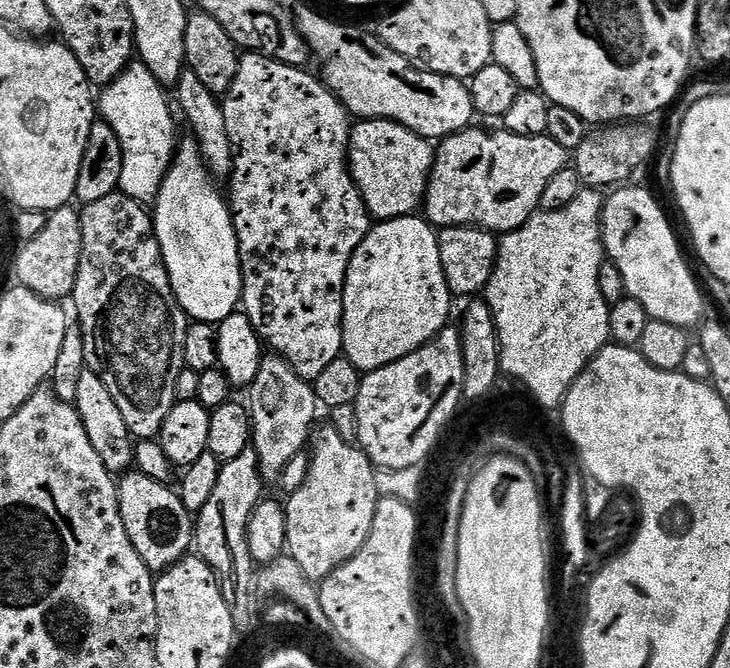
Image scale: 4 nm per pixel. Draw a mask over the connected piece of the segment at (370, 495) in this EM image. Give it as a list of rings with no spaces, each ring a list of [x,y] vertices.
[[[331,426],[317,427],[310,440],[310,459],[306,482],[298,491],[287,497],[284,513],[286,514],[286,552],[287,555],[302,566],[302,574],[306,574],[313,582],[325,580],[338,566],[342,566],[366,542],[372,529],[376,508],[382,499],[376,481],[377,469],[368,461],[368,455],[361,452],[356,444],[342,442],[338,430]]]

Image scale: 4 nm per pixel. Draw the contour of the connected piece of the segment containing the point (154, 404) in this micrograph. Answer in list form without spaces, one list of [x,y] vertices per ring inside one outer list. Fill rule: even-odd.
[[[119,190],[106,194],[98,202],[79,209],[82,222],[82,254],[76,271],[70,304],[76,307],[75,319],[84,339],[84,362],[87,371],[106,382],[114,403],[122,414],[130,434],[136,440],[155,440],[166,422],[166,414],[178,402],[176,379],[184,367],[182,342],[190,320],[172,292],[172,283],[158,246],[152,218],[141,201]]]

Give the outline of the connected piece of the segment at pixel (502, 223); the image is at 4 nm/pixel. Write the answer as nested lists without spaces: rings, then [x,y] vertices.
[[[469,126],[453,136],[445,136],[435,145],[432,173],[428,178],[428,189],[422,205],[423,215],[437,230],[469,226],[493,234],[514,232],[536,215],[546,185],[550,183],[550,178],[554,178],[554,174],[558,174],[558,170],[569,167],[570,154],[547,134],[522,138],[503,130],[483,132],[476,127]]]

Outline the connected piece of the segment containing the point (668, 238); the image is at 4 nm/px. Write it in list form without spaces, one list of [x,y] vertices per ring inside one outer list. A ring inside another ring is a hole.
[[[632,186],[617,187],[604,202],[602,239],[607,259],[618,266],[625,293],[642,302],[651,319],[695,329],[706,316],[704,296],[680,253],[676,232],[663,206],[646,189],[628,187]]]

